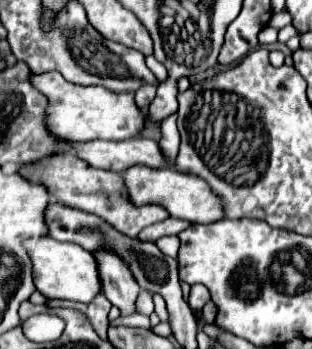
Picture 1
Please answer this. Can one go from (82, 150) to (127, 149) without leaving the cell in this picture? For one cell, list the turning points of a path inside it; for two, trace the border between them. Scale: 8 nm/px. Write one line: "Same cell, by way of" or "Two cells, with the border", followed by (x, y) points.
Same cell, by way of (104, 155)

